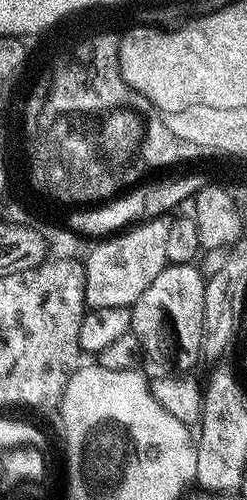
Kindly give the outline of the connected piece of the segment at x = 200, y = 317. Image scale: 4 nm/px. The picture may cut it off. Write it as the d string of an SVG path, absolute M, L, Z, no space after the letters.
M169 264L151 281L136 303L131 307L133 312L133 333L141 342L146 355L153 354L157 362L166 362L166 367L177 372L189 372L201 355L201 337L204 334L204 290L206 277L193 264Z

